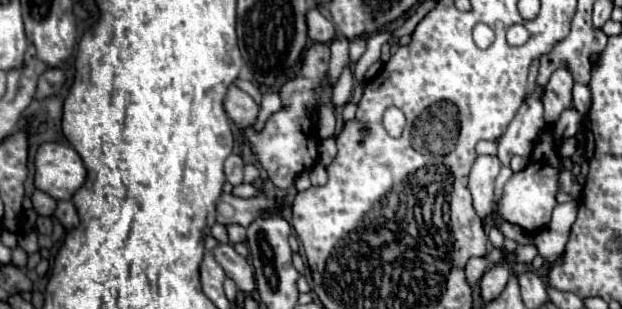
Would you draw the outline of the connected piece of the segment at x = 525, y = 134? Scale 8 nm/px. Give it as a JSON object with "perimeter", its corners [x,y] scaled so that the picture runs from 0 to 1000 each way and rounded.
{"perimeter":[[[863,282],[860,301],[841,327],[815,424],[802,443],[799,508],[809,540],[818,540],[818,515],[825,502],[850,502],[857,489],[863,437],[876,417],[870,314],[873,301]]]}

